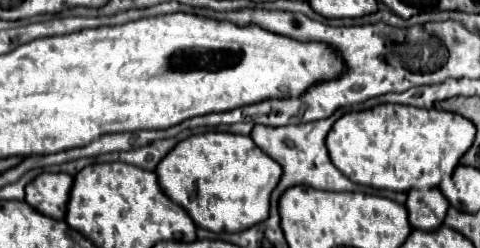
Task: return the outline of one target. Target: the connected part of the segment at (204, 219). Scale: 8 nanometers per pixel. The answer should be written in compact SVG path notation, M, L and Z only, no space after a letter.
M207 132L179 142L157 166L159 184L173 202L183 206L199 228L211 232L243 232L269 218L271 192L283 168L249 136Z

